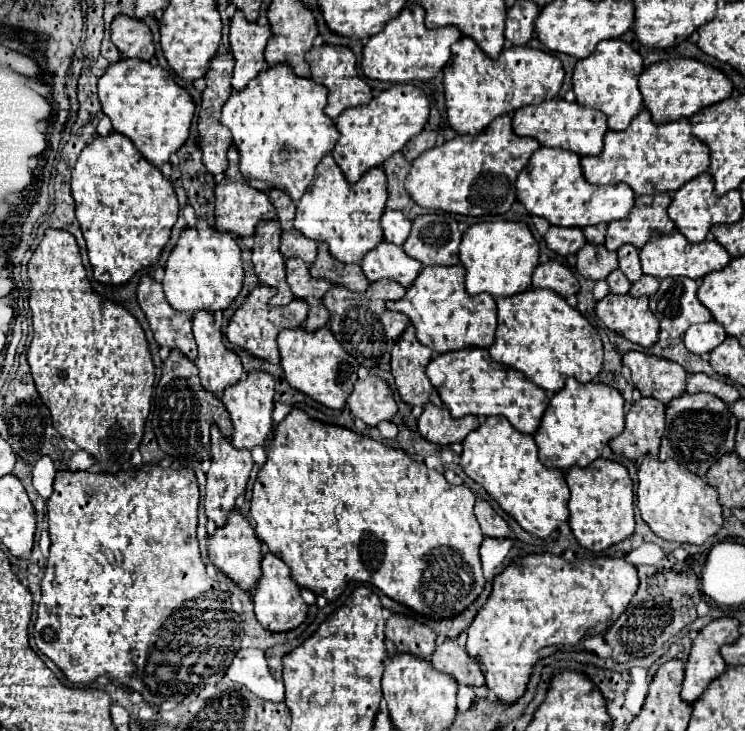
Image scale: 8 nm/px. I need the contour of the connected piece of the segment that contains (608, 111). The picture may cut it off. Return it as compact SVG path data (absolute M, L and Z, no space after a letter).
M620 38L604 40L588 58L578 60L574 68L572 84L576 102L580 102L586 108L602 110L608 116L610 130L624 130L644 106L642 94L638 90L638 76L642 70L644 70L642 56L636 50L632 50L630 44L622 42Z

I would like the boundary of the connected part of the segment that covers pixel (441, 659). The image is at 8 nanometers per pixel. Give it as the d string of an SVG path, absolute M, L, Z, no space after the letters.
M446 638L440 646L436 646L430 662L436 670L454 676L460 684L470 684L470 686L484 684L480 664L466 652L464 646L458 644L456 638Z

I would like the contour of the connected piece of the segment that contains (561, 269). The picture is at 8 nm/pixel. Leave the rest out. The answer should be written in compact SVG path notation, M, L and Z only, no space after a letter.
M558 260L538 264L538 268L534 270L534 276L532 276L532 286L554 290L564 298L570 294L576 294L580 288L574 272Z

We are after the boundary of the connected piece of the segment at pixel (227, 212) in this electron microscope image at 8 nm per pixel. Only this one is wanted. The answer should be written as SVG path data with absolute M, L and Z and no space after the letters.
M232 146L228 150L228 160L230 160L230 166L224 174L224 180L216 184L216 228L226 232L236 232L238 236L248 236L248 234L254 234L254 228L260 220L276 218L276 212L266 192L250 188L242 178L242 172L238 170L238 148Z

